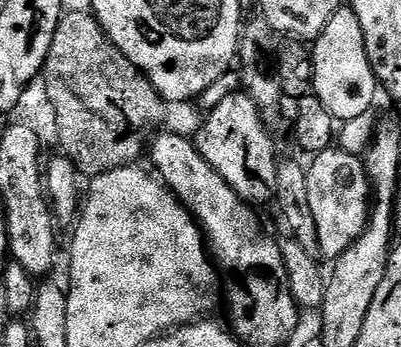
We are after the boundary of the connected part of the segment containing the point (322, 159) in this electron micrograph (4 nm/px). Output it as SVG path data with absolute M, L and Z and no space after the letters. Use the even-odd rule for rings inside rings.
M329 149L315 154L306 167L308 202L316 221L320 249L327 260L342 256L364 233L370 220L372 192L366 175L366 164L361 158L341 149Z

